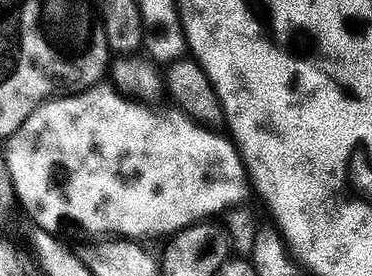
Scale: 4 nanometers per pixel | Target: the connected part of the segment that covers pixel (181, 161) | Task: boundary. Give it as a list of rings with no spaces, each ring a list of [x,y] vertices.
[[[98,88],[88,89],[84,93],[75,95],[64,95],[59,99],[48,101],[41,109],[36,109],[34,115],[30,115],[26,126],[28,129],[44,129],[44,161],[56,161],[56,157],[60,157],[60,161],[64,161],[64,169],[68,169],[68,173],[64,173],[64,177],[60,177],[60,181],[72,181],[72,185],[68,185],[68,189],[60,189],[60,193],[64,193],[64,197],[72,197],[72,217],[80,217],[79,228],[81,230],[84,230],[87,225],[148,225],[148,227],[144,227],[148,235],[157,233],[175,235],[181,229],[188,228],[189,225],[207,222],[213,218],[210,216],[214,213],[222,213],[231,205],[240,204],[244,196],[250,193],[250,178],[247,169],[244,168],[244,158],[241,157],[239,149],[227,136],[210,129],[203,129],[201,125],[185,118],[161,121],[157,116],[149,116],[140,109],[129,108],[129,105],[112,96],[111,92],[100,91]]]

